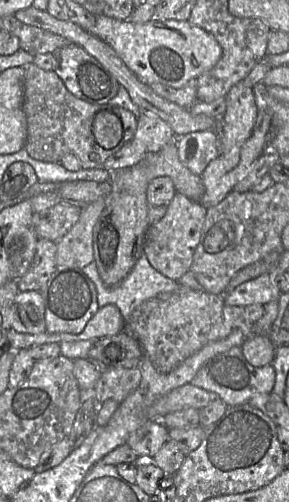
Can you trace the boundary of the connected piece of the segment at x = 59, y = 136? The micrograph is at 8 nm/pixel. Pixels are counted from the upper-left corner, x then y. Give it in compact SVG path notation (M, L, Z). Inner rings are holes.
M33 62L25 65L23 80L23 112L27 120L25 150L35 160L59 163L67 154L75 155L83 169L102 168L103 163L134 139L138 118L129 110L110 103L92 104L74 96L54 70L43 70ZM99 111L117 115L123 125L123 137L112 149L104 149L95 140L92 125Z

